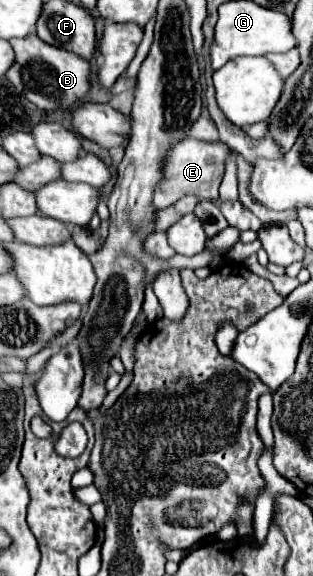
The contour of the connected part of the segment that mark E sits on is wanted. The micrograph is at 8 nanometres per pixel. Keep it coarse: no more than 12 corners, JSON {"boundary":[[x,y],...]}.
{"boundary":[[185,137],[171,147],[155,207],[217,199],[231,149]]}

